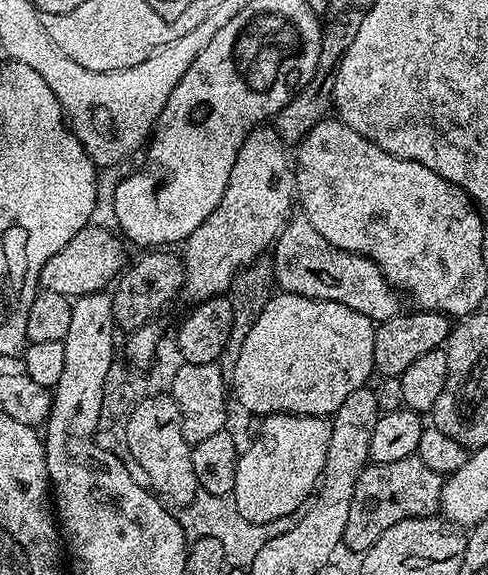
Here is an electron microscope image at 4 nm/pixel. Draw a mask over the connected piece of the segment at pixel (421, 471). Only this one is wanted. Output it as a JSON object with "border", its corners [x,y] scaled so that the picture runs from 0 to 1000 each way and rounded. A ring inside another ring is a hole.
{"border":[[[855,795],[760,805],[740,823],[723,871],[715,878],[715,913],[707,932],[707,951],[734,962],[750,962],[789,927],[832,903],[881,903],[900,889],[910,828],[887,823],[871,802]]]}

